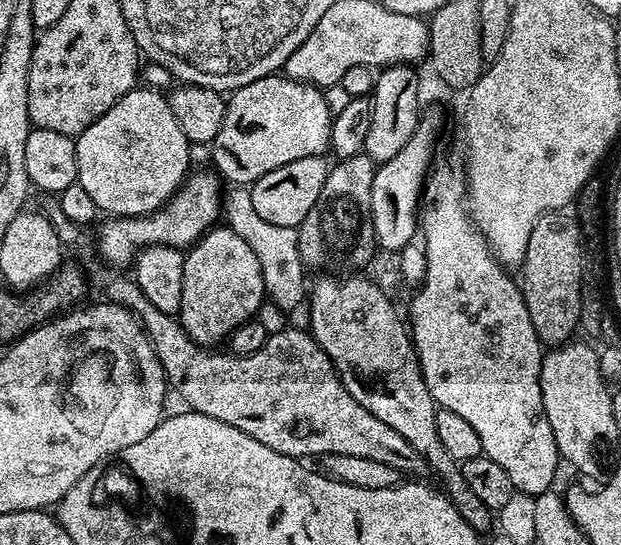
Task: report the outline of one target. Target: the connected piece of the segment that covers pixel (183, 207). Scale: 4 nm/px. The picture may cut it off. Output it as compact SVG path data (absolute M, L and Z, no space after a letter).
M192 171L184 180L183 187L178 188L175 195L156 212L147 216L116 216L104 219L107 221L99 228L97 252L115 267L112 269L119 270L122 269L119 268L122 264L130 265L140 250L149 246L160 244L186 250L220 223L224 192L224 185L214 171Z

